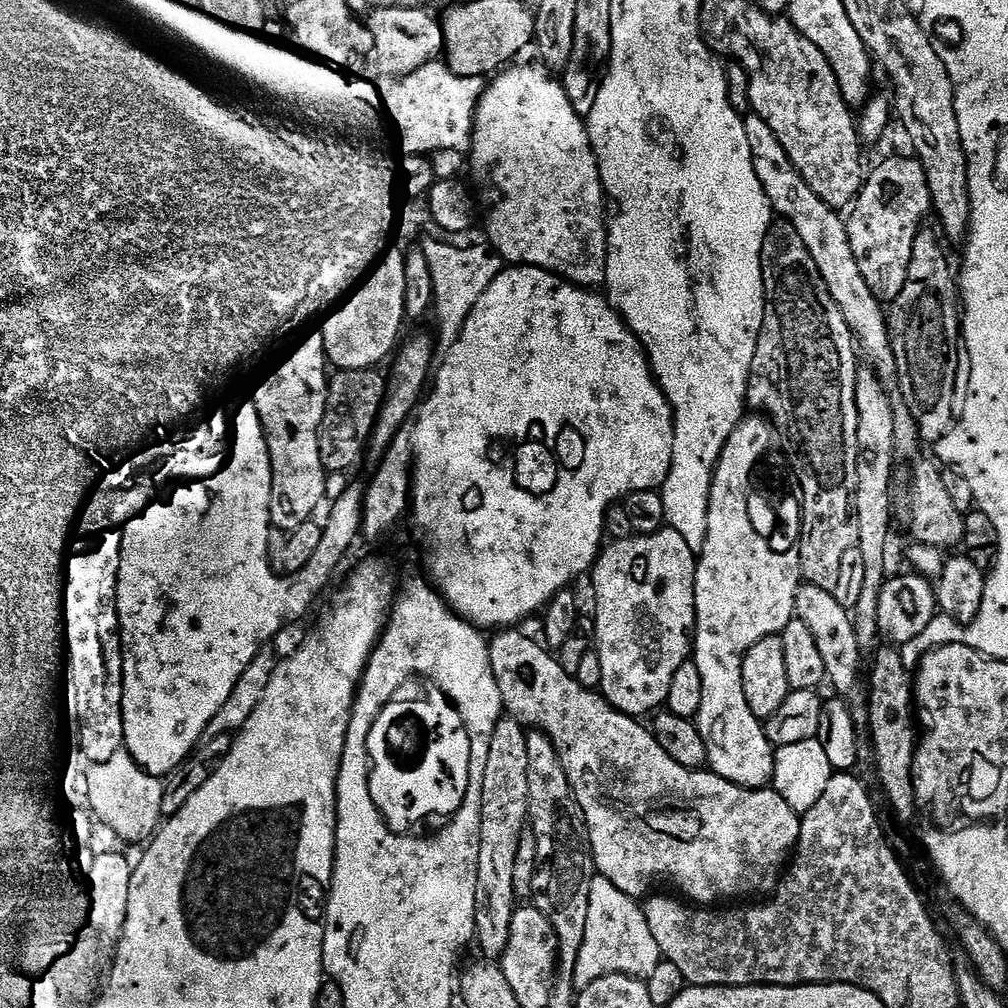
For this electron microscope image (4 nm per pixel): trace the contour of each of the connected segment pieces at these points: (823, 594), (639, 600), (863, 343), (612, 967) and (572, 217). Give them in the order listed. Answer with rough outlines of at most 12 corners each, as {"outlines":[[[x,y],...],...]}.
{"outlines":[[[804,582],[796,616],[822,650],[827,679],[854,691],[862,649],[850,612]],[[667,526],[601,551],[599,691],[644,718],[693,655],[698,556]],[[763,118],[744,125],[758,182],[798,230],[863,359],[896,374],[886,308],[847,223],[790,162]],[[599,874],[573,985],[662,963],[644,909]],[[543,63],[493,75],[470,172],[509,265],[596,290],[606,197]]]}

